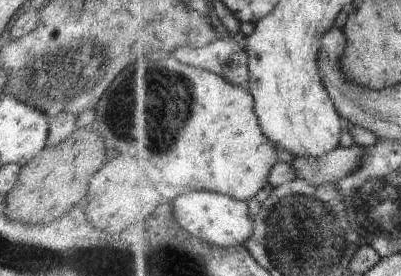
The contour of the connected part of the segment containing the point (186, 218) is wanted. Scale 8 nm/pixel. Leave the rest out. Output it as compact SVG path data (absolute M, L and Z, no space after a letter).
M216 191L191 192L173 202L178 222L193 235L223 247L245 245L256 234L256 222L251 218L249 203Z

